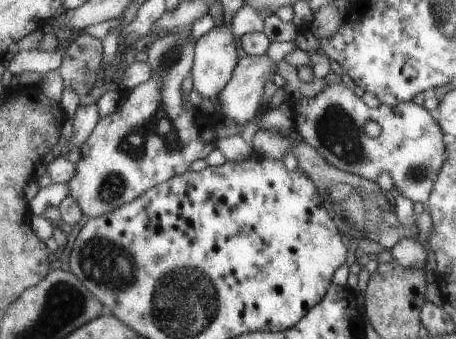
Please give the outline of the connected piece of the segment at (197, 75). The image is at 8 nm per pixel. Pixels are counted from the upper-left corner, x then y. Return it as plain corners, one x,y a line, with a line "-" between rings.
215,26
208,32
200,36
193,48
193,61
189,76
192,78
192,96
198,105
206,105
208,101
216,98
217,94
224,88
224,85
230,80
234,66
238,62
236,58
236,48
232,28

